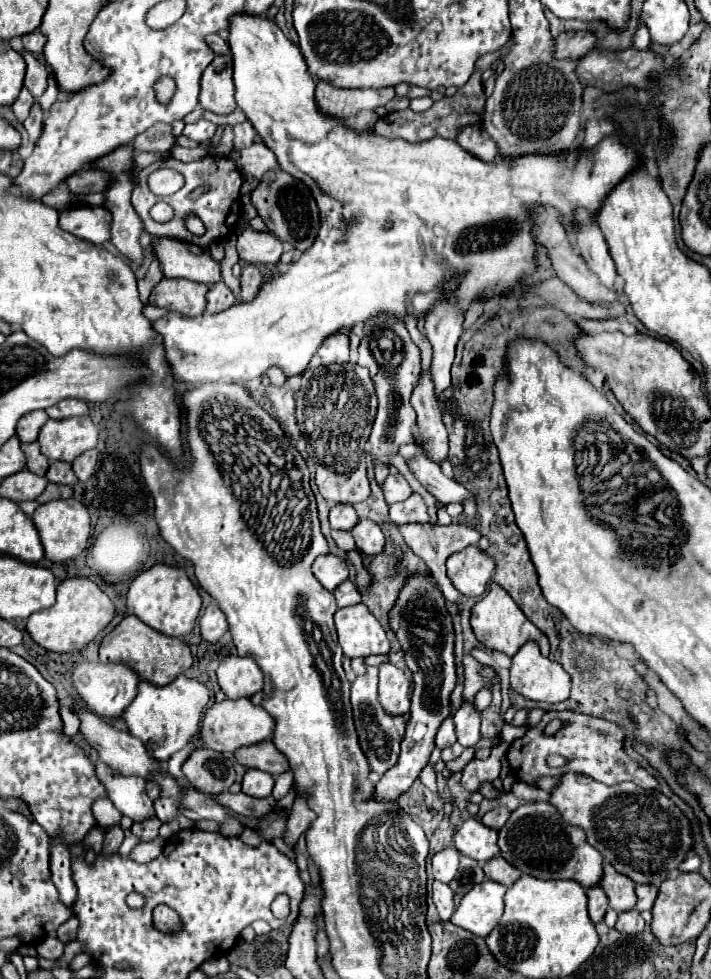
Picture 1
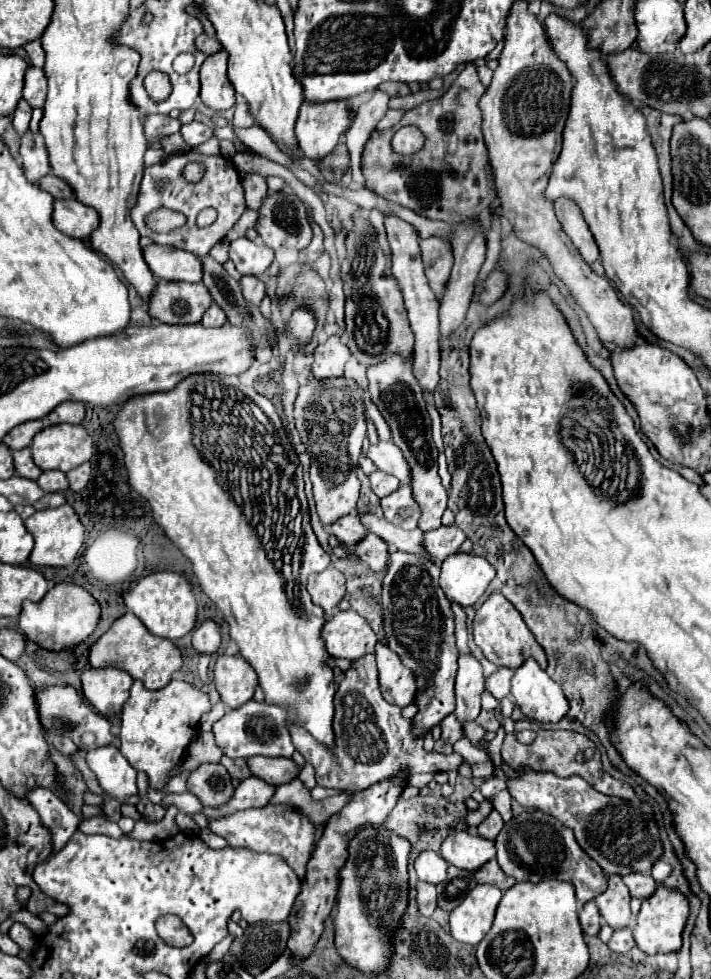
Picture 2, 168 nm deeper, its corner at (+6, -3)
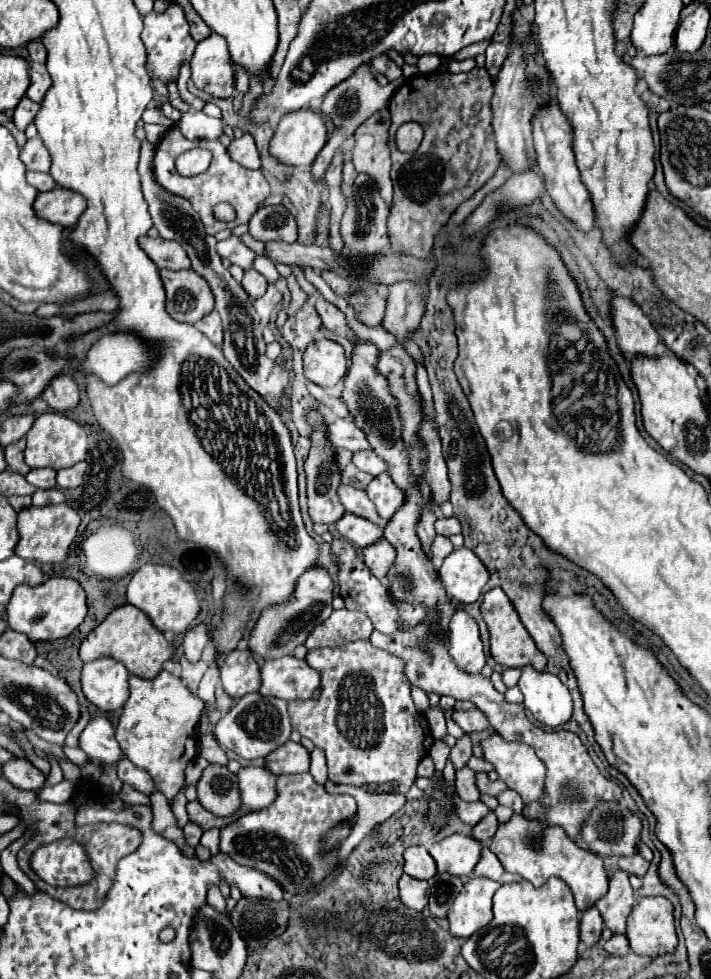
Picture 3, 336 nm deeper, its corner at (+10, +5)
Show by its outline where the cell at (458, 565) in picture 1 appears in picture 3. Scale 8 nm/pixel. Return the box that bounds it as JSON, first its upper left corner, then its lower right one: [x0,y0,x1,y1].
[438,547,490,603]

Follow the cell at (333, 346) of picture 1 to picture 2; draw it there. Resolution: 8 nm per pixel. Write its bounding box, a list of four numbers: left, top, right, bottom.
[312,337,350,379]

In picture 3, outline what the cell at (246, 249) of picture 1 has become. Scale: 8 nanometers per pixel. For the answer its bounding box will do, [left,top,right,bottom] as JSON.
[216,235,256,269]

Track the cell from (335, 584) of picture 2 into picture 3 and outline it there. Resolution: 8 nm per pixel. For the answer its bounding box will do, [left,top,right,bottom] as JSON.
[248,567,334,659]

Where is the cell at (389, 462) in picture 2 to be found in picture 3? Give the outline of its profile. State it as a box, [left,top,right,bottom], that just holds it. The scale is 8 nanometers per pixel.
[328,419,372,453]

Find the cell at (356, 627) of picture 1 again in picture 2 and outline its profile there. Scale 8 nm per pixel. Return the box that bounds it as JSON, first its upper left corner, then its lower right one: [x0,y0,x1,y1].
[322,609,378,661]

